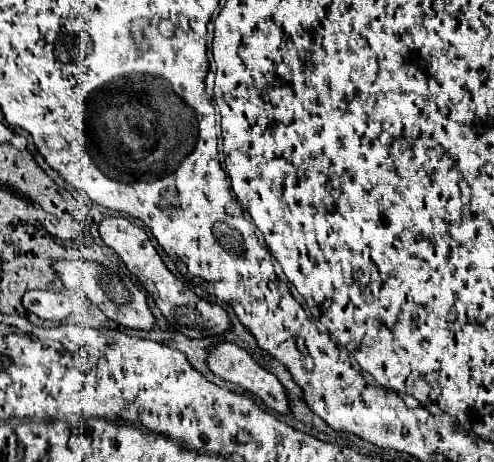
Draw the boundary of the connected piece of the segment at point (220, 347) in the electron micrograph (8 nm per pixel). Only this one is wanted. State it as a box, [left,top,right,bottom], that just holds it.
[207,342,287,412]

